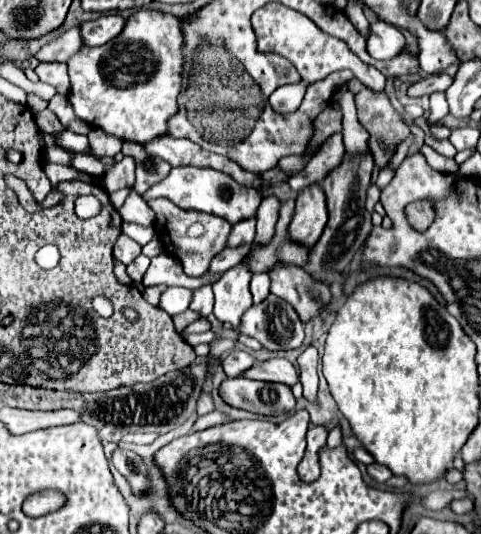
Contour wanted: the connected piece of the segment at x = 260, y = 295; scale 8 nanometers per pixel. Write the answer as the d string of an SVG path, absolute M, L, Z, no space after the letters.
M256 273L252 277L250 289L252 289L252 295L254 295L254 303L264 301L270 295L270 277L266 273Z

